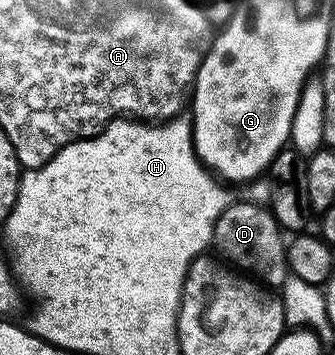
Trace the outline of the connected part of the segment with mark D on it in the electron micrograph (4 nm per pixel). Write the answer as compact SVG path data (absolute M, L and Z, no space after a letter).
M240 200L230 203L220 214L213 229L212 245L226 263L247 273L269 288L280 288L289 277L286 264L285 238L272 211Z

